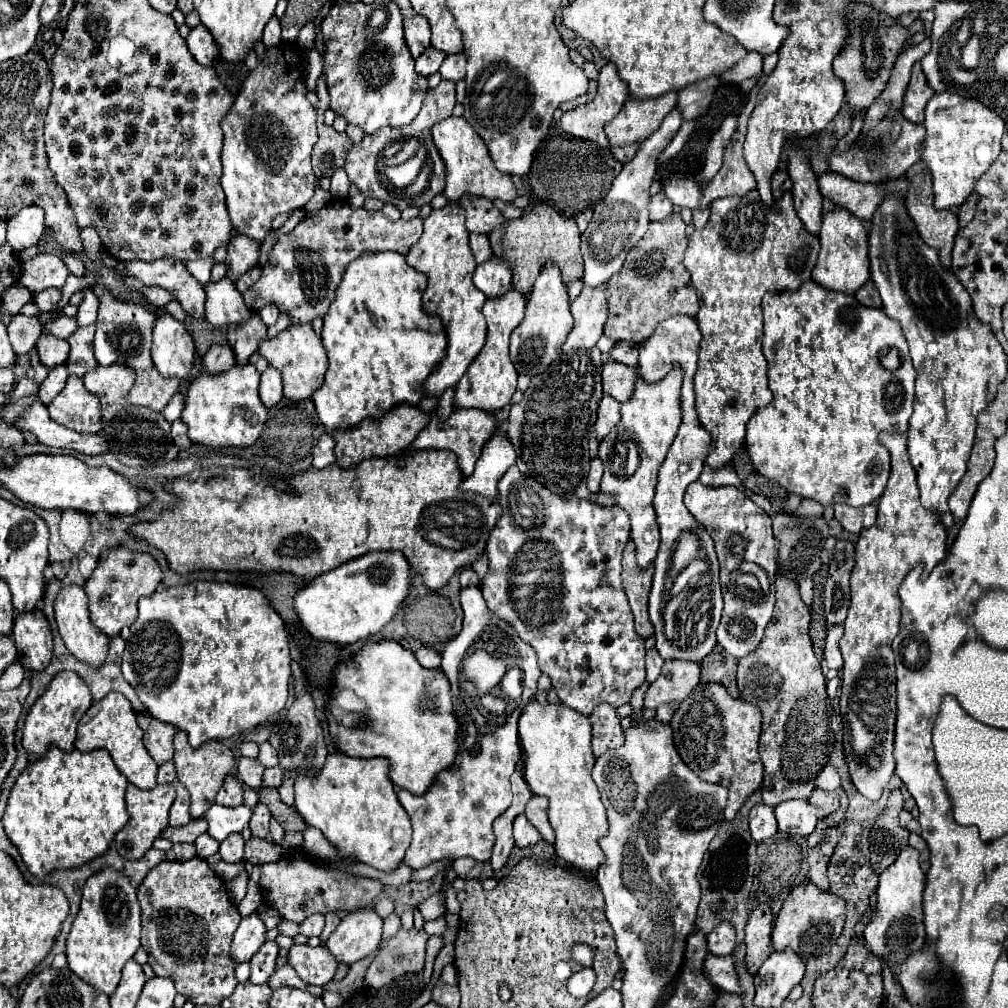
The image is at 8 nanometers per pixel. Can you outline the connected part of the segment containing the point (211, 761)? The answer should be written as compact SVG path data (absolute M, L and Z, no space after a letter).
M176 732L174 736L174 764L176 764L176 774L180 778L180 782L188 788L192 804L190 804L190 814L192 818L202 818L202 814L214 804L216 792L220 790L224 778L228 776L228 772L232 770L232 766L236 764L236 758L232 756L230 748L226 748L222 742L218 740L210 740L204 742L200 748L192 748L188 744L188 738L184 732Z

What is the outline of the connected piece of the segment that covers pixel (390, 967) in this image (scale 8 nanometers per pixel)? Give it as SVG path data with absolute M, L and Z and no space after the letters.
M400 928L396 936L380 942L380 950L364 974L364 982L372 986L390 984L394 978L404 974L420 974L426 962L426 942L428 934L424 930L404 930Z

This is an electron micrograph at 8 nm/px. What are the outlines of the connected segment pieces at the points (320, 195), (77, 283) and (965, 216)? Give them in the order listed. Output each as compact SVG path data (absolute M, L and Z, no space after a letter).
M318 182L316 184L314 194L315 195L310 199L310 202L304 206L304 208L306 208L306 212L316 212L316 210L320 210L322 206L326 206L326 204L332 201L330 192L320 188Z
M86 272L83 277L77 277L73 274L70 274L66 280L66 283L61 288L61 299L56 306L56 310L61 310L69 302L69 298L72 294L78 292L81 289L86 289L97 282L98 278L94 272Z
M974 192L974 194L970 194L970 198L960 206L960 210L958 210L958 220L960 220L960 226L966 226L970 220L972 220L972 216L974 216L974 210L976 210L976 202L978 202L978 194Z

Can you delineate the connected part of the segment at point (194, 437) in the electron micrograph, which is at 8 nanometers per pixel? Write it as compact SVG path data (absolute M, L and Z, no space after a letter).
M246 364L244 368L234 366L228 372L216 376L210 376L208 372L196 376L190 382L186 406L182 410L182 422L188 426L188 438L196 444L212 448L254 446L268 416L266 406L260 402L258 386L260 374L258 370L254 370L252 364Z

